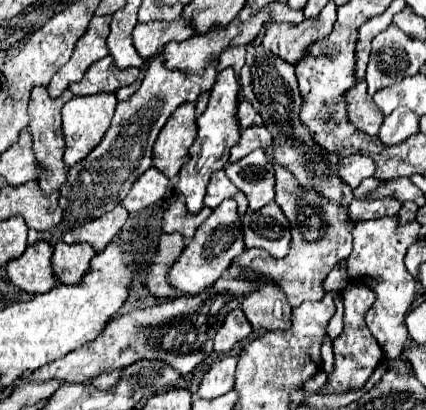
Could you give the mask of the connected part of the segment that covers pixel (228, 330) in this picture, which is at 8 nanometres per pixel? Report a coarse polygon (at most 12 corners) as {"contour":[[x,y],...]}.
{"contour":[[240,308],[214,336],[214,352],[226,354],[252,334]]}

